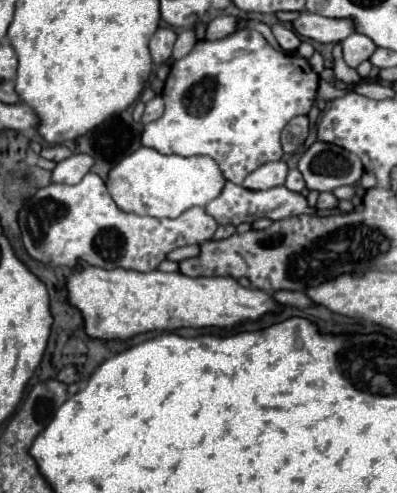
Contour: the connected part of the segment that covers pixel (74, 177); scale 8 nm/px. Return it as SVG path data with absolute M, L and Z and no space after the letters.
M73 154L59 162L53 170L53 182L79 184L79 180L93 168L95 160L89 154Z

